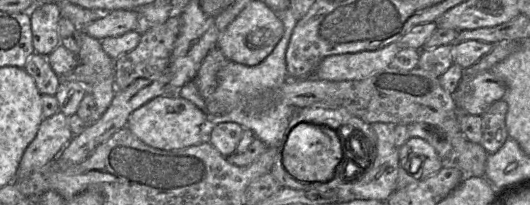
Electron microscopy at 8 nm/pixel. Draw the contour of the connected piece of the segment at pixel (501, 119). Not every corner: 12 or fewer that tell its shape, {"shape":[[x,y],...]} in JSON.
{"shape":[[495,101],[482,114],[480,144],[497,152],[509,137],[508,104]]}

